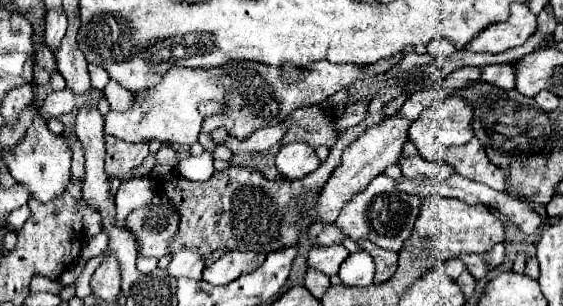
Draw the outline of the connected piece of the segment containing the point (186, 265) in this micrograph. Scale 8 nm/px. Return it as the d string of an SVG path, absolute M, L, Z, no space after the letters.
M194 248L178 250L172 256L172 262L168 264L170 276L186 276L186 278L200 280L202 278L202 270L204 270L204 260L202 260L200 252L194 250Z

